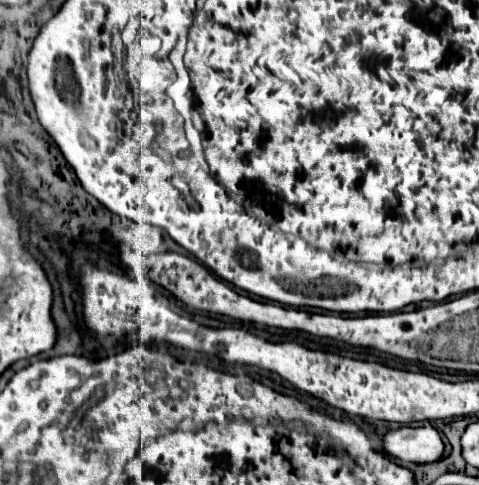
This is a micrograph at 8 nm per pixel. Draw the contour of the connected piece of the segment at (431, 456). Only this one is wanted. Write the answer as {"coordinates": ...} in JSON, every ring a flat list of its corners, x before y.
{"coordinates":[[402,426,384,436,384,450,402,462,430,464,442,460,444,442,432,426]]}

